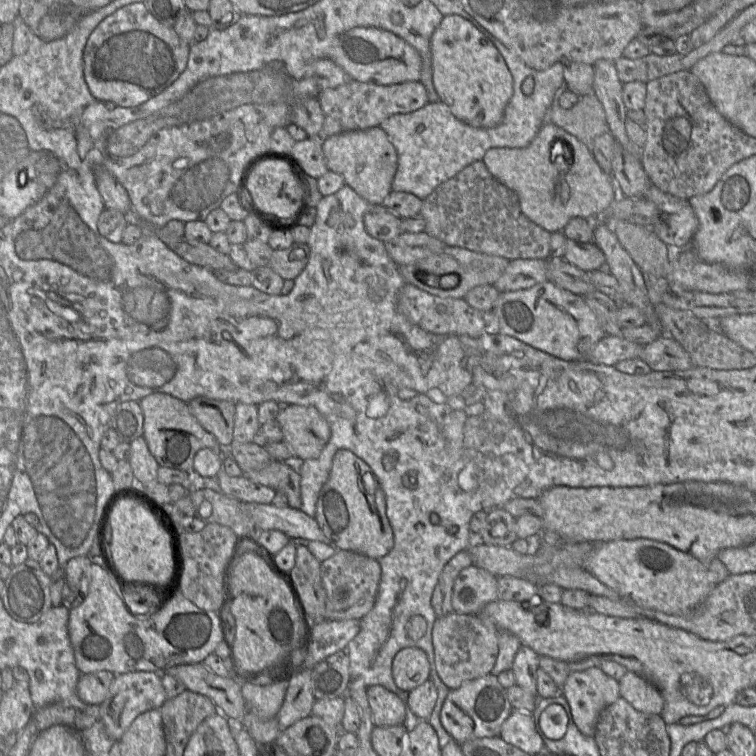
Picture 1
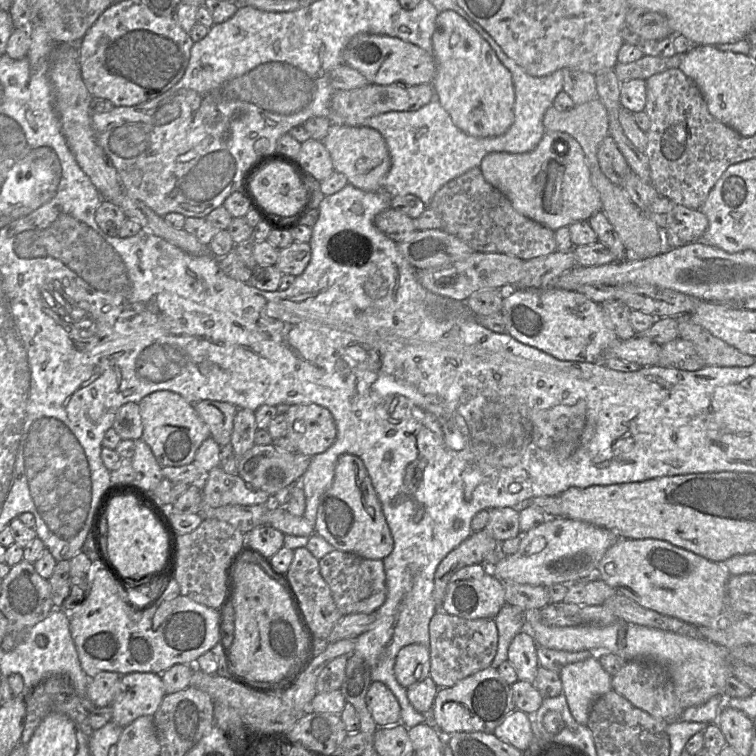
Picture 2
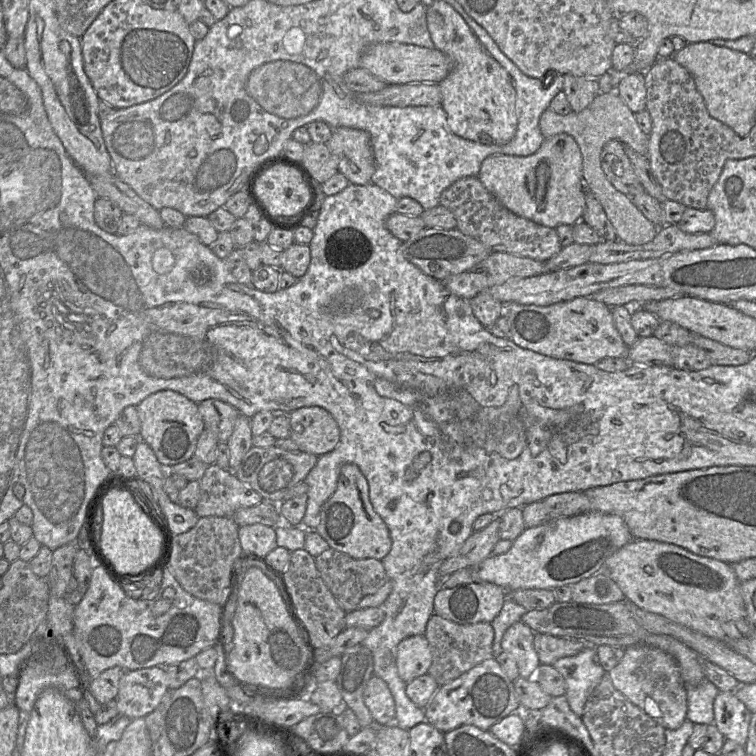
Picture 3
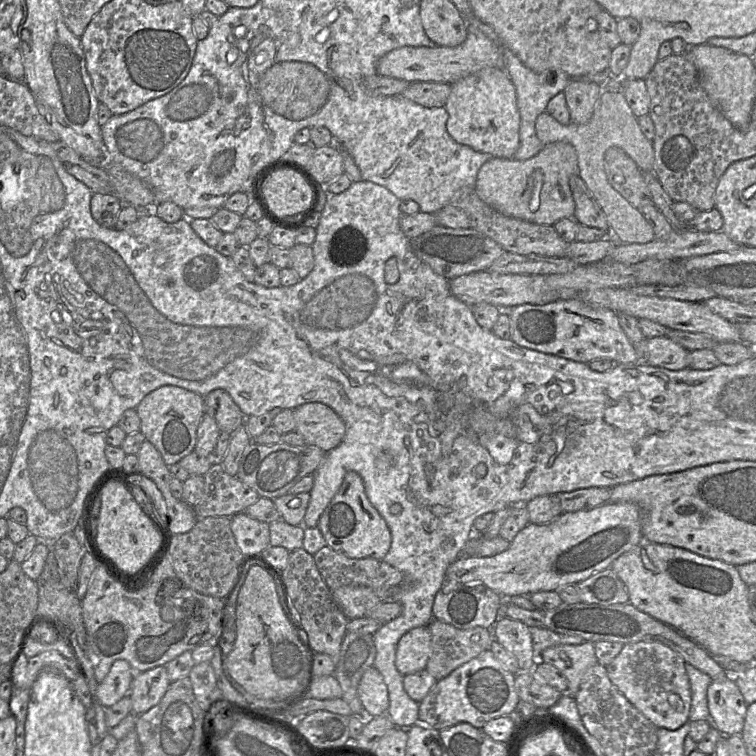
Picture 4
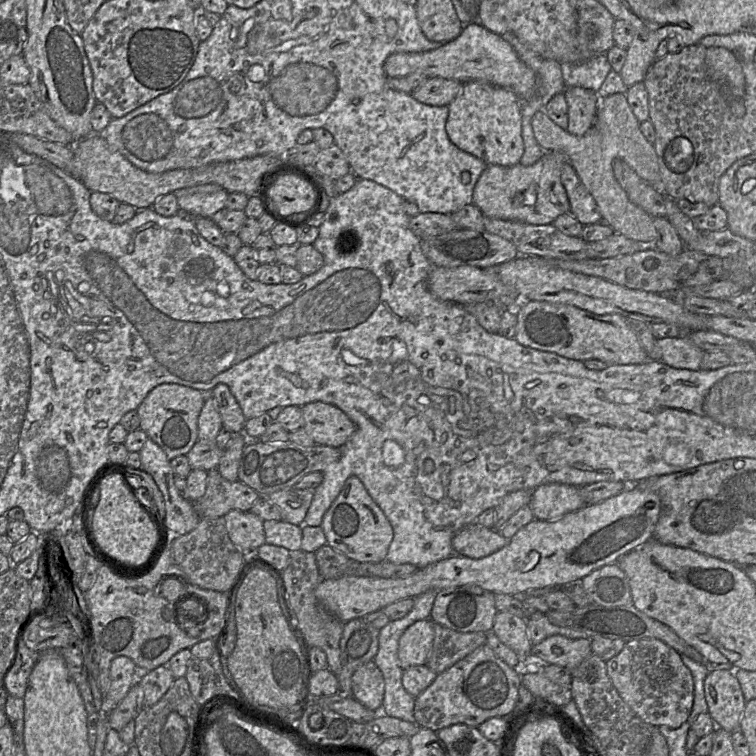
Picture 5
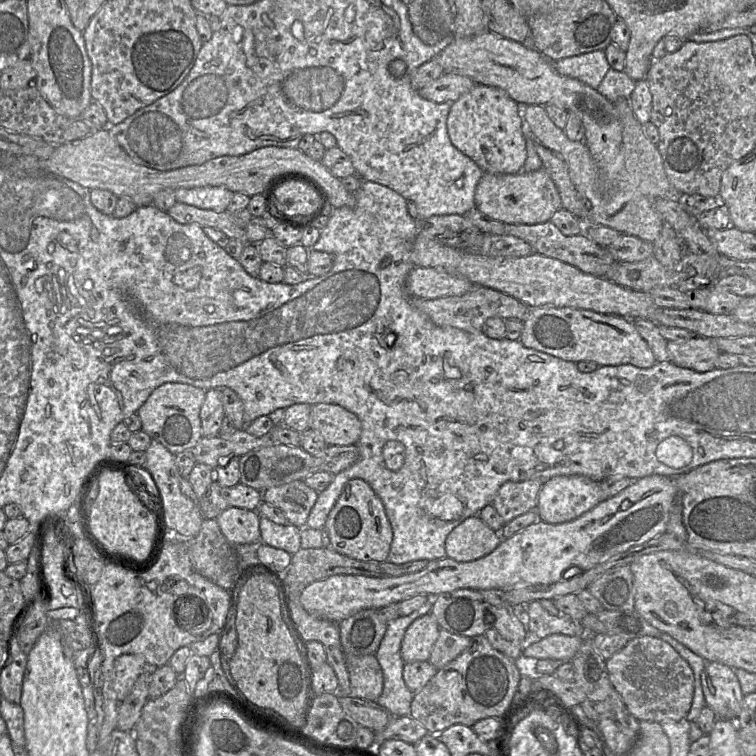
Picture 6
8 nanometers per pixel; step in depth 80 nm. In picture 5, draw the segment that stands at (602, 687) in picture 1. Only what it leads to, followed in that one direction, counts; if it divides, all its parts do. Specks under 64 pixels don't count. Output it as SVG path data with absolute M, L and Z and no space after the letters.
M552 635L540 643L532 645L530 653L541 663L554 664L573 671L592 653L591 640Z

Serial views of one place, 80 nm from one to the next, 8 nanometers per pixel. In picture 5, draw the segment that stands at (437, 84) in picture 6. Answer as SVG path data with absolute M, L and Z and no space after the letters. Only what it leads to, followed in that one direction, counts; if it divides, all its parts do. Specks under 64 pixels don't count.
M441 77L428 78L411 95L419 102L429 106L449 106L459 95L463 83Z

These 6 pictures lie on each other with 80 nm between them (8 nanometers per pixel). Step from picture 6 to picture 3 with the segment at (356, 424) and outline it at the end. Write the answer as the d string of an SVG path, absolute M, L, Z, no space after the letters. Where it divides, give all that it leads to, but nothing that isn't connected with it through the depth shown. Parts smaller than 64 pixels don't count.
M301 407L289 413L289 416L290 438L300 451L322 456L338 445L340 428L323 407Z

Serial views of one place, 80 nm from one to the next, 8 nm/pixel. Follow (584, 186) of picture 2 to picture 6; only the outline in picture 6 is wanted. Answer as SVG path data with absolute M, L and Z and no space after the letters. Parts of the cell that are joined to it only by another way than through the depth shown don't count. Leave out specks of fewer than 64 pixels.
M545 168L537 171L524 170L516 174L493 174L485 172L475 191L475 206L489 218L505 224L534 225L550 221L556 211L562 208L559 192Z

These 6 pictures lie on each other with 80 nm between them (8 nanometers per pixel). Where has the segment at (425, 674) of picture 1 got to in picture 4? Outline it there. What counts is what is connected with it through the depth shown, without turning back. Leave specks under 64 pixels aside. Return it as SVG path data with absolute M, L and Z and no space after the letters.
M428 626L406 632L398 641L395 666L403 675L426 669L431 652L431 634Z

